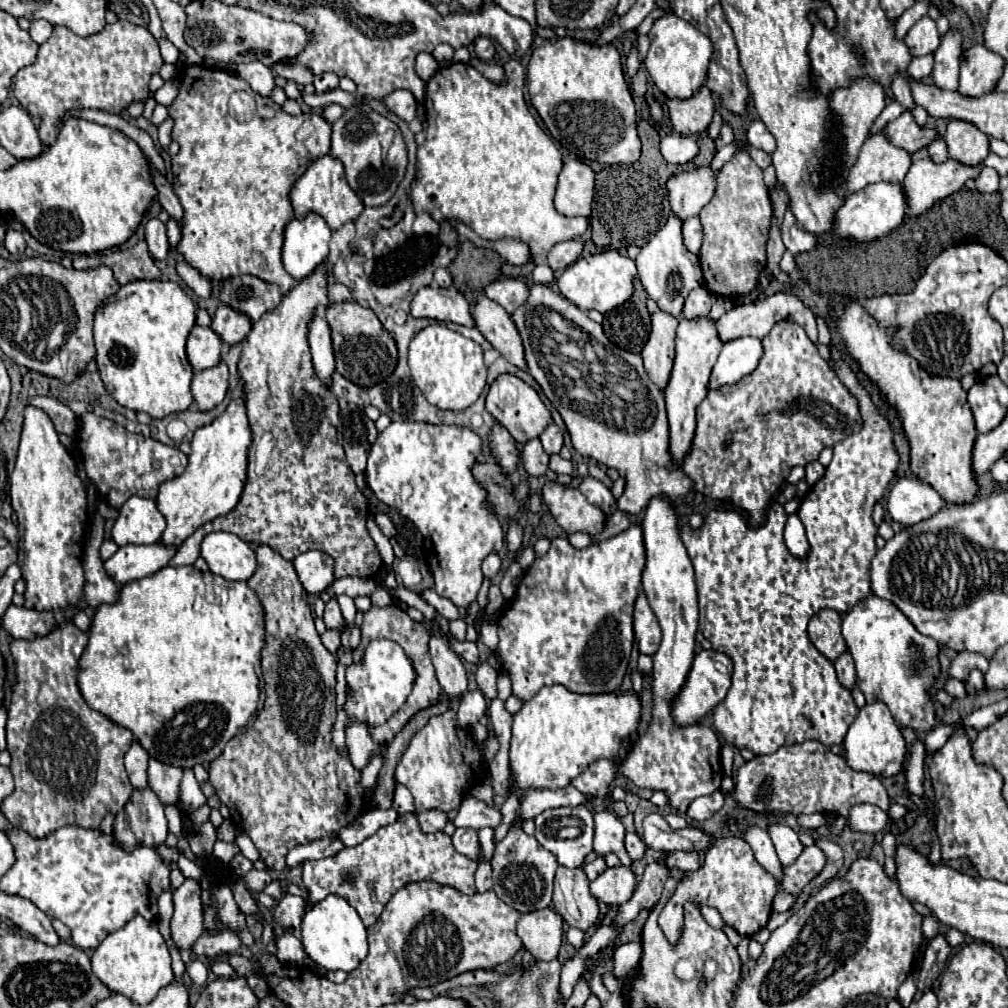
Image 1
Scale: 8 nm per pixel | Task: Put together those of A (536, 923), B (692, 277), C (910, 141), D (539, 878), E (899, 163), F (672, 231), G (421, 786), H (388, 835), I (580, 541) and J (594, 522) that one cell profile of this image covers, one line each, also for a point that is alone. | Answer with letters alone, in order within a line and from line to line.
A
B F
C
D
E
G
H
I
J

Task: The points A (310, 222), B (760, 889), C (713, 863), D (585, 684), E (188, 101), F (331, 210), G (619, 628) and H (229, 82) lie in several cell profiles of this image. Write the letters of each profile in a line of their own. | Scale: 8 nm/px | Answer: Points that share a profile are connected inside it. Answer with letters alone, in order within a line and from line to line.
A
B C
D G
E H
F

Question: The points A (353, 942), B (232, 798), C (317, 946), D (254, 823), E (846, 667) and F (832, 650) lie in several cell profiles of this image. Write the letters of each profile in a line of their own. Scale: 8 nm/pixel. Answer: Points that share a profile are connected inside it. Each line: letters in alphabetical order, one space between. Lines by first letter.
A C
B D
E
F

